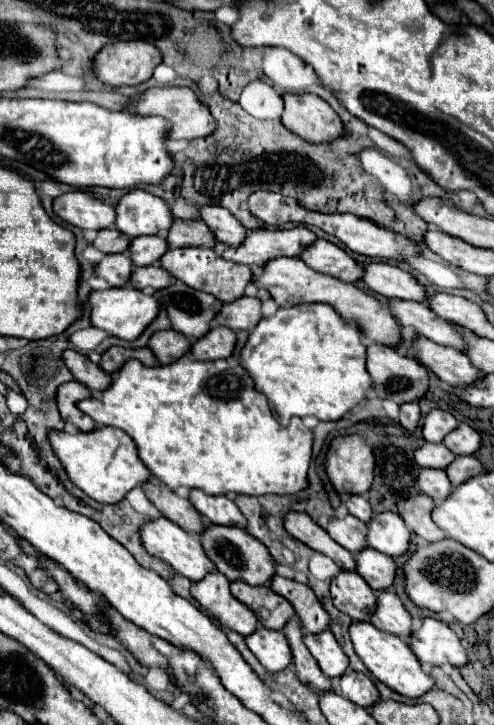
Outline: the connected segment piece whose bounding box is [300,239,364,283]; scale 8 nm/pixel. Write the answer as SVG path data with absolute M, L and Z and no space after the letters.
M318 239L316 245L310 245L300 257L314 271L336 275L336 279L344 279L346 283L356 283L364 277L364 267L360 263L356 263L344 249L324 239Z

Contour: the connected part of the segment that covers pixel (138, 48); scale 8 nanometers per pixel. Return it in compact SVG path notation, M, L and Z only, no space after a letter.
M146 41L110 43L96 55L96 77L108 85L140 85L148 81L162 63L162 53L156 45Z

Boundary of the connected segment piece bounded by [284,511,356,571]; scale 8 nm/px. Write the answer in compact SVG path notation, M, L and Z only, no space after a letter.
M288 513L288 519L284 523L286 531L298 539L300 543L308 545L310 549L330 557L340 569L344 571L354 571L356 569L356 561L354 555L350 551L344 551L344 547L340 547L320 525L316 525L306 513Z

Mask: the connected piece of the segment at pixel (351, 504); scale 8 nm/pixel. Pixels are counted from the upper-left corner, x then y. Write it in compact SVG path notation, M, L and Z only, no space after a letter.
M342 495L342 503L346 503L346 507L350 509L350 515L358 517L360 521L368 523L372 519L372 509L370 509L370 503L366 497L362 495Z

